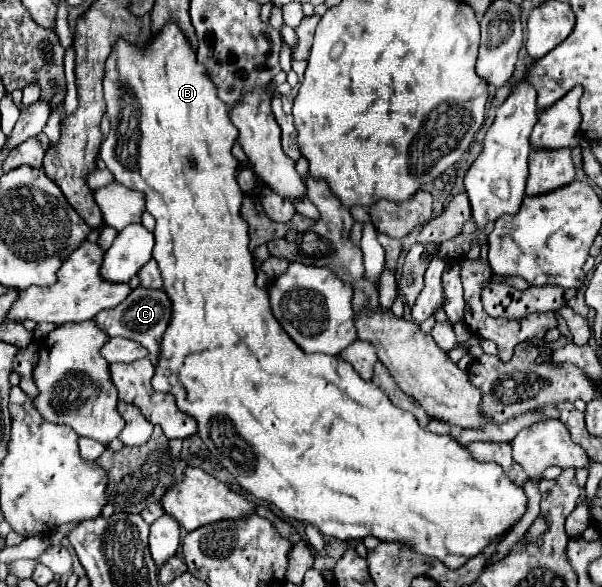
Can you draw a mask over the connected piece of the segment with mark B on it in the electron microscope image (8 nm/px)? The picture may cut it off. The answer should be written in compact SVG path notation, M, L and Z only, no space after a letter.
M166 23L166 27L158 31L158 35L152 35L152 39L148 39L142 45L130 43L120 37L112 47L110 57L106 59L102 83L104 83L104 99L106 99L106 117L110 119L110 135L100 145L100 157L104 159L108 171L114 175L116 183L144 193L146 211L156 219L156 227L154 227L156 245L154 245L152 257L160 267L162 279L164 279L164 291L172 301L172 317L160 343L160 355L152 377L152 389L162 393L172 391L172 395L176 397L178 409L182 409L186 415L196 419L200 439L206 443L210 453L214 453L218 461L234 475L240 487L244 487L248 493L252 493L258 499L274 503L284 515L298 521L312 523L326 537L350 541L350 539L364 539L366 535L374 535L382 541L406 541L418 553L438 559L446 563L446 567L450 569L462 567L470 557L482 553L482 549L494 537L512 529L526 511L526 493L504 475L500 465L474 461L466 451L466 447L458 445L456 439L446 435L434 435L428 429L422 429L408 411L398 409L388 399L388 395L384 395L374 383L366 383L354 371L354 367L350 367L350 363L346 363L344 359L322 355L322 353L312 353L312 355L304 353L274 319L268 303L268 293L254 285L256 271L252 263L252 253L248 249L248 225L240 217L240 203L244 193L236 183L238 161L232 155L232 145L238 137L238 129L232 125L228 117L228 107L218 99L218 91L214 91L214 83L210 83L210 75L206 75L206 67L198 63L196 51L190 47L190 41L186 39L186 35L182 35L182 29L176 23Z

